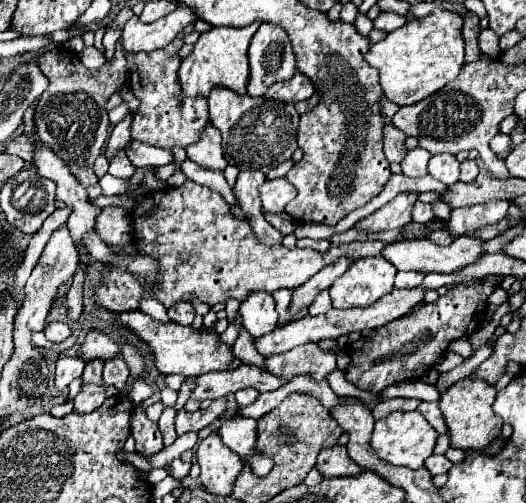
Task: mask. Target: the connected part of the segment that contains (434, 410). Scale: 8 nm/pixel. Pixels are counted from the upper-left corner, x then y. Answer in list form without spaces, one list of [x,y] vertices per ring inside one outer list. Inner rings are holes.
[[[421,402],[417,406],[417,412],[421,412],[425,416],[425,420],[439,432],[439,434],[447,434],[447,426],[443,422],[443,414],[439,410],[439,406],[435,402]]]

